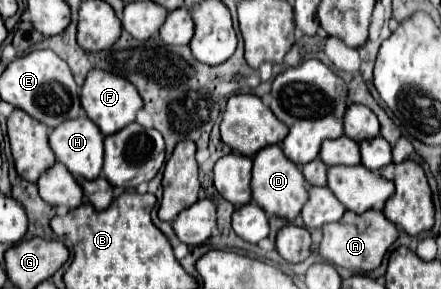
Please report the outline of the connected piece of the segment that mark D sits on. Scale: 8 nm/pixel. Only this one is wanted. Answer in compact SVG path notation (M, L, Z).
M266 146L252 160L254 160L254 170L252 170L252 198L254 198L254 202L264 212L268 212L268 216L286 218L288 222L292 222L300 214L302 206L308 200L308 186L306 186L306 180L302 180L300 168L284 156L280 146Z

